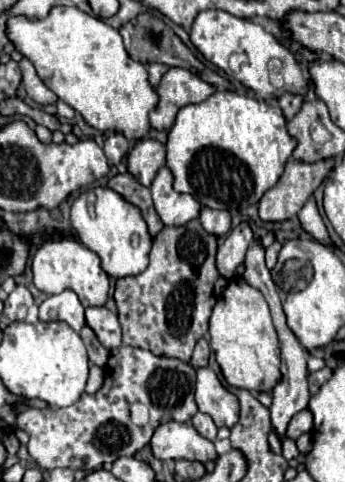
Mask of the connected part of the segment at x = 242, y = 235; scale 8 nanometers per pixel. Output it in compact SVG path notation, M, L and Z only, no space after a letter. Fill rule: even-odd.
M240 222L228 236L226 240L218 246L216 252L216 268L222 278L230 280L236 272L236 268L244 262L244 254L248 246L252 244L252 230L248 222Z

